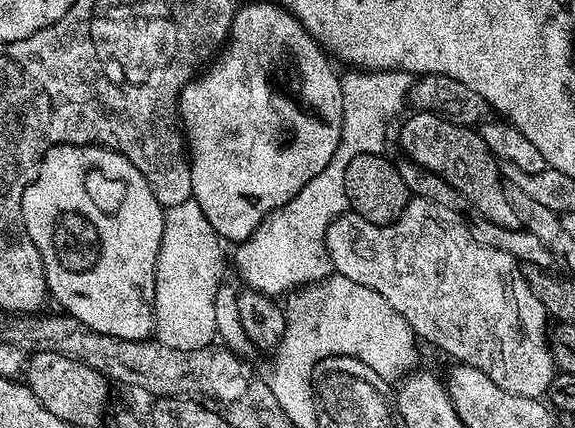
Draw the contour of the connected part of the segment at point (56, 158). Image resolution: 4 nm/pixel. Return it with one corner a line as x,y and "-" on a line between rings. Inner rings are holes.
53,145
44,153
40,161
40,167
36,170
36,178
24,189
22,195
22,211
20,216
26,223
26,231
30,231
30,239
34,239
34,247
42,255
42,263
48,280
48,292
51,300
57,301
59,308
69,317
86,323
94,331
102,331
102,335
114,335
118,339
130,339
131,341
146,341
153,336
156,327
154,315
154,291
156,290
156,264
158,263
158,251
162,243
162,227
164,226
164,206
158,203
150,183
120,153
112,149
104,149
101,145

